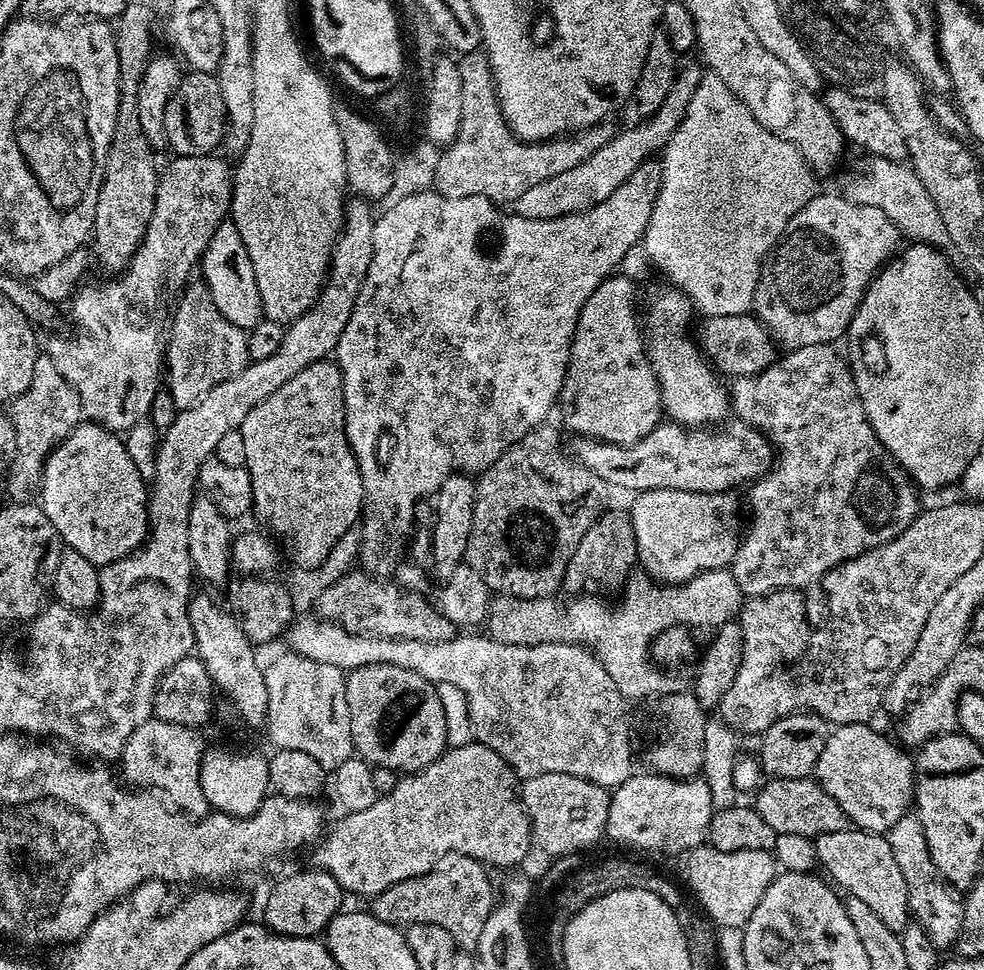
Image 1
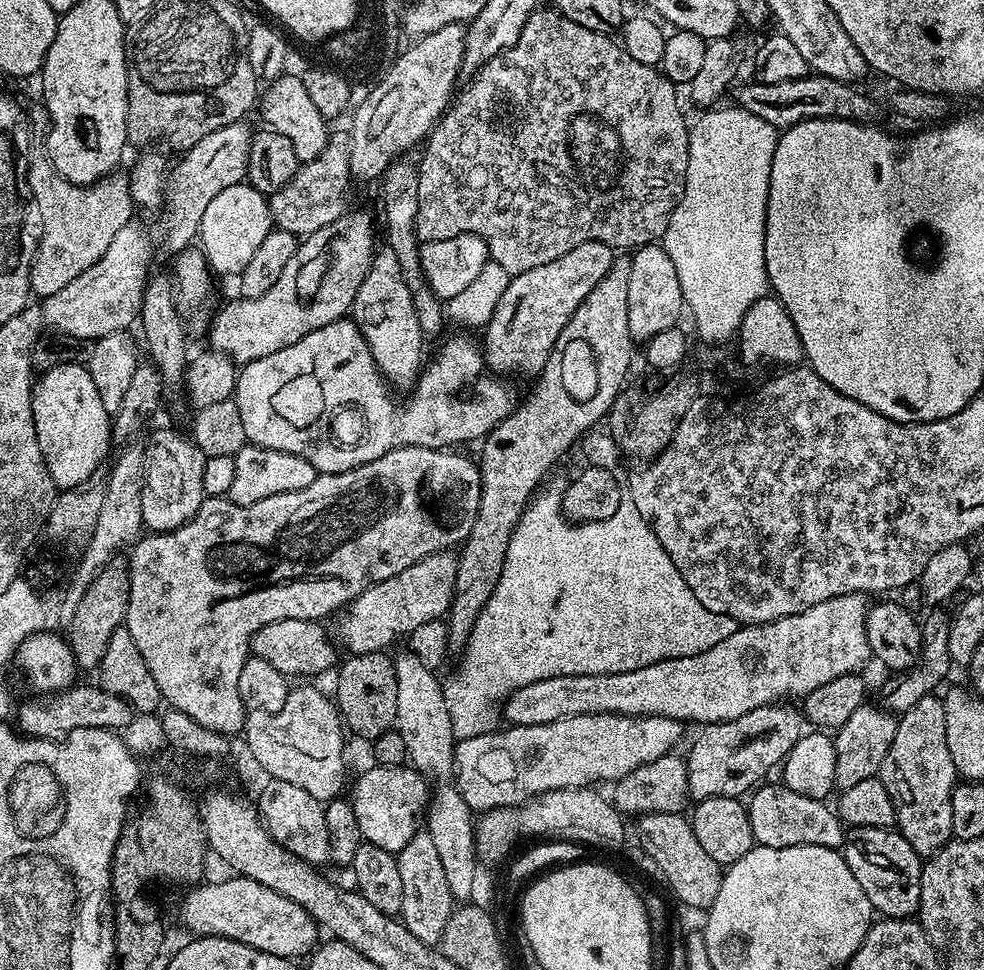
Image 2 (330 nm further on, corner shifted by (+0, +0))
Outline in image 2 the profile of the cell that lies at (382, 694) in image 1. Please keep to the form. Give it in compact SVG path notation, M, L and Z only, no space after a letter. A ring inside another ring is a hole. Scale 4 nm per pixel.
M387 651L352 654L348 661L339 665L336 676L336 696L334 703L340 713L340 719L346 725L347 731L361 736L365 742L376 740L382 734L393 731L398 710L398 682L396 681L396 666L393 657Z

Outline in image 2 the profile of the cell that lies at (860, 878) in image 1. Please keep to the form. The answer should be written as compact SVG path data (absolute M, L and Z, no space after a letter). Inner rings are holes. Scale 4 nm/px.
M764 782L751 793L752 801L747 801L750 830L754 834L756 844L762 848L785 848L809 844L810 846L826 846L837 850L843 849L846 835L845 825L840 817L825 801L815 800L802 794L794 794L794 790L783 783L768 784Z

